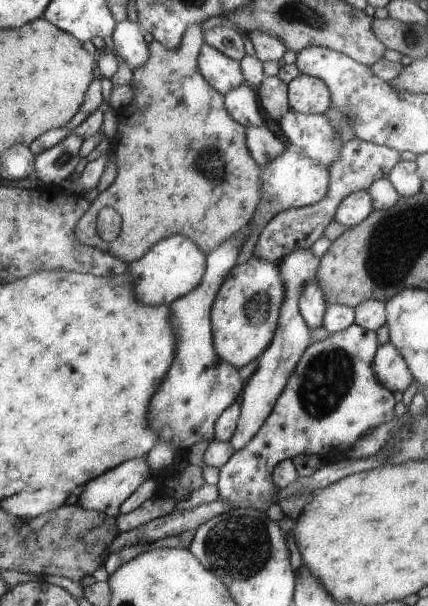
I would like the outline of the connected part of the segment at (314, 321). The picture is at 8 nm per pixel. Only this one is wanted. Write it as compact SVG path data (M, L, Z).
M316 275L314 280L307 281L303 295L299 297L299 309L302 311L303 317L306 318L310 331L323 325L328 307L326 294L323 293Z

